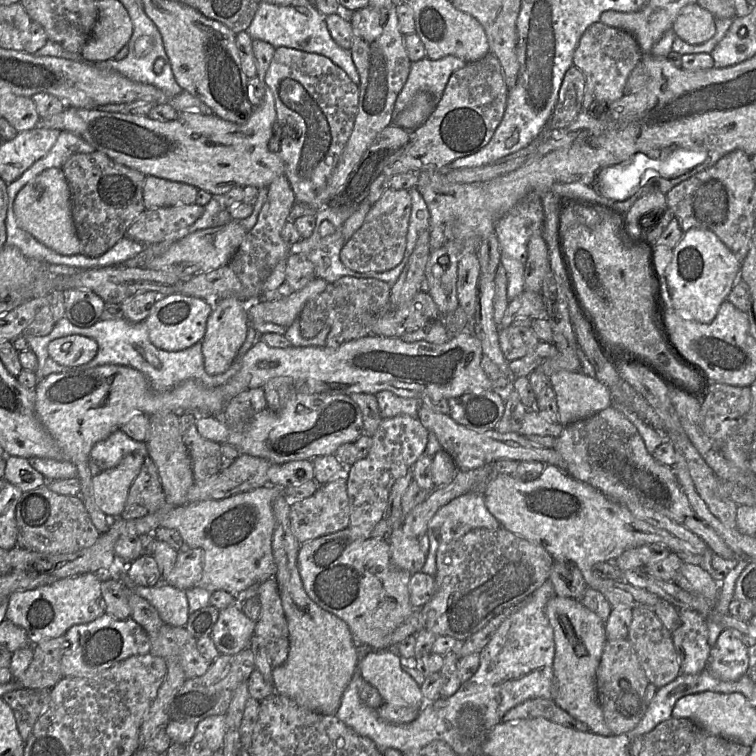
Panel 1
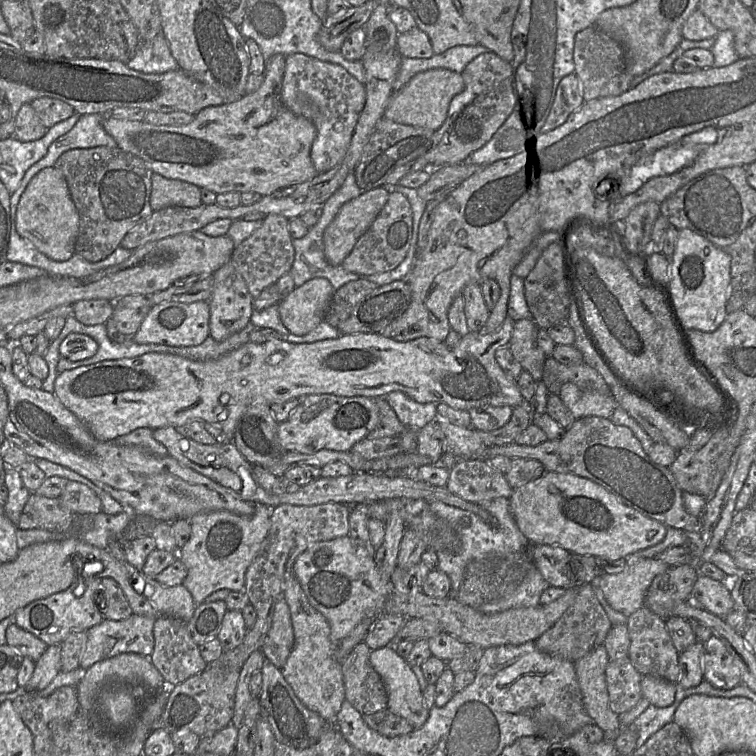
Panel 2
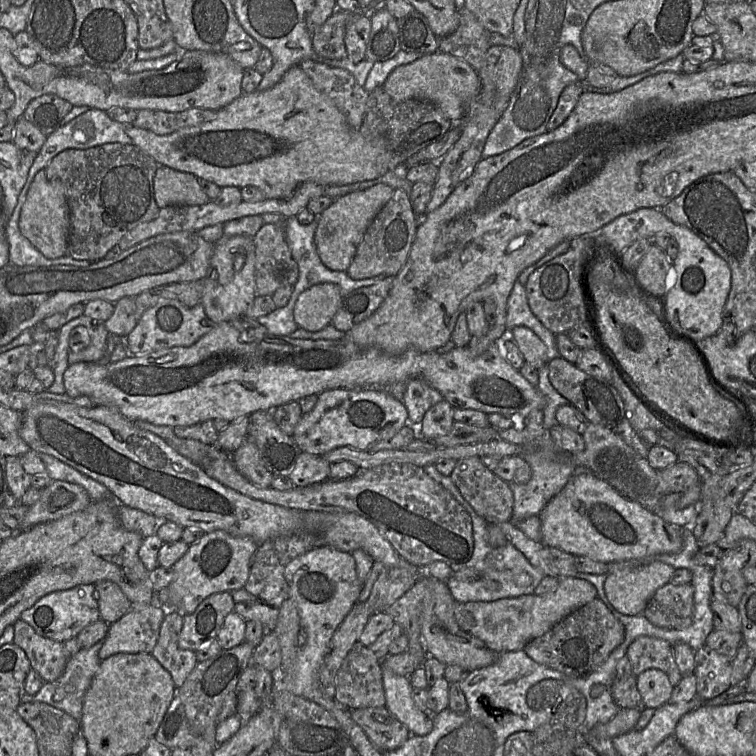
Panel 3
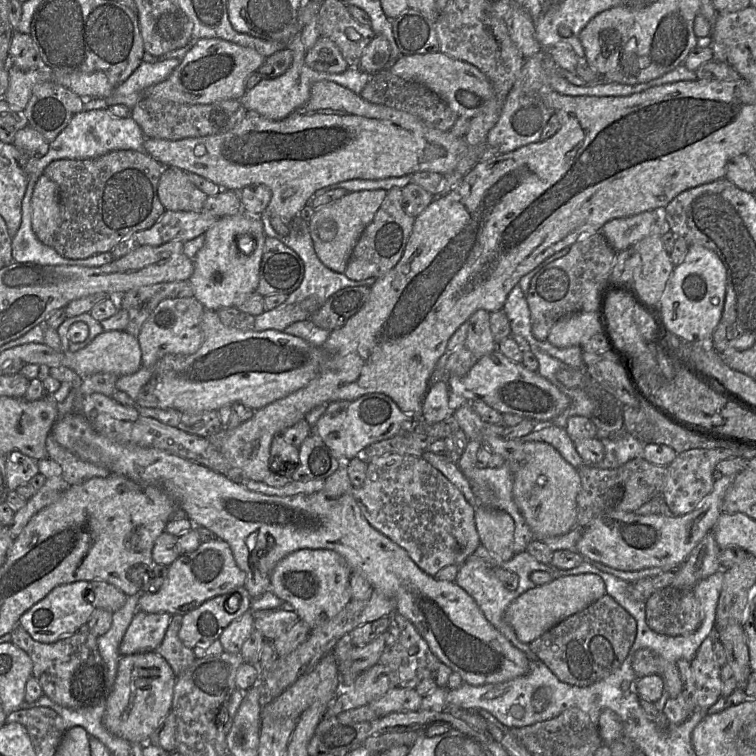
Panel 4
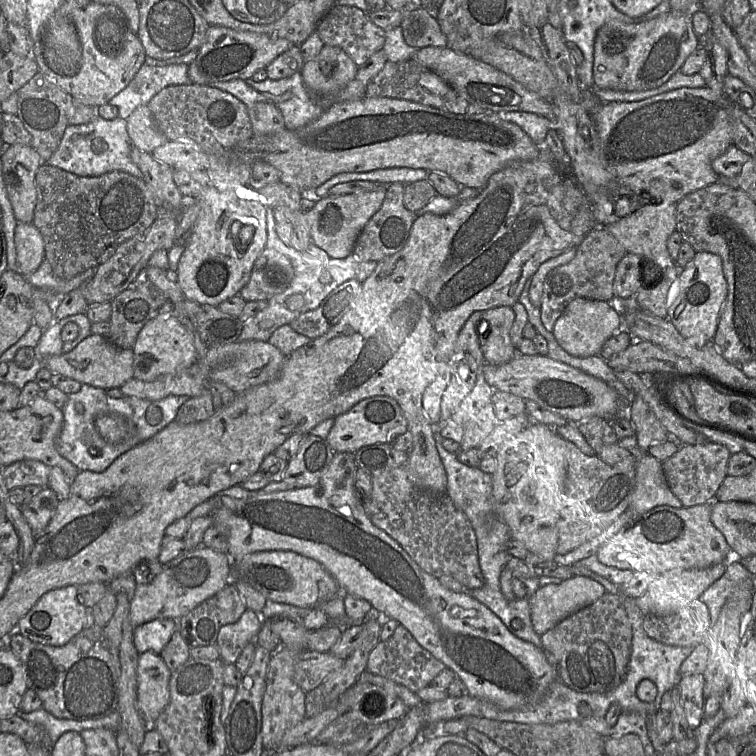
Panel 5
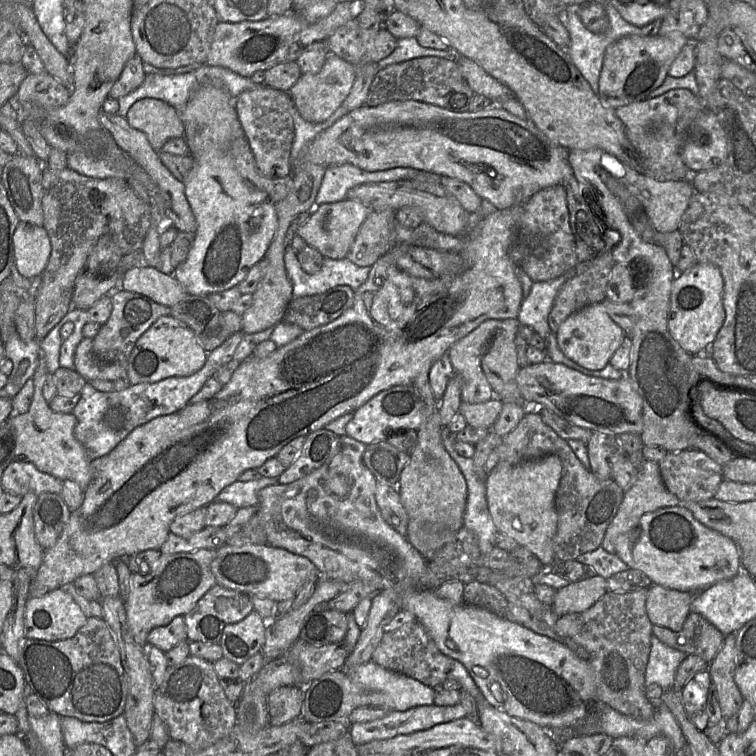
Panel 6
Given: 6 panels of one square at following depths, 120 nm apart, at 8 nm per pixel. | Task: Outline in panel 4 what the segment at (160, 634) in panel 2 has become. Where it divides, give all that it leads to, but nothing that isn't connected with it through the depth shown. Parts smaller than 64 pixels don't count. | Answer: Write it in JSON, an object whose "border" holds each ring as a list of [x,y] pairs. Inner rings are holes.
{"border":[[[172,615],[165,636],[155,652],[163,657],[178,677],[196,659],[191,648],[186,647],[179,639],[182,615]]]}

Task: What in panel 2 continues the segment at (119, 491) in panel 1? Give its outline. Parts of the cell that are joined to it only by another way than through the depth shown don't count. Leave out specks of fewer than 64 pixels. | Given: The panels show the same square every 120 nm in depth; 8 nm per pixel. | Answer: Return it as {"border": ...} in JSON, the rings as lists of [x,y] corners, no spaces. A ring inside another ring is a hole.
{"border":[[[68,480],[58,497],[63,507],[81,516],[89,516],[102,511],[98,495],[88,485]]]}

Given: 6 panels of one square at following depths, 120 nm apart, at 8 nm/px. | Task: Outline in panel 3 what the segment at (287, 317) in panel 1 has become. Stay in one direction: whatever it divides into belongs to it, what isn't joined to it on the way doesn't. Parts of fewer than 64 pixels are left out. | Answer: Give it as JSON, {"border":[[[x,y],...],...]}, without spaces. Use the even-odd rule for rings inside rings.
{"border":[[[316,284],[303,291],[294,306],[293,316],[299,328],[310,332],[331,324],[341,303],[341,292],[335,284]]]}

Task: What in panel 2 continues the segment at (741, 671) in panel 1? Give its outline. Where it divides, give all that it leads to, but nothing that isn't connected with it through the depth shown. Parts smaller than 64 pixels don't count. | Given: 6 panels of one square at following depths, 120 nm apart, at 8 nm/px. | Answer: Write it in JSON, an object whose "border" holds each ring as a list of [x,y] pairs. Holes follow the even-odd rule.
{"border":[[[711,636],[704,644],[704,679],[714,687],[730,690],[742,684],[740,668],[723,642]]]}

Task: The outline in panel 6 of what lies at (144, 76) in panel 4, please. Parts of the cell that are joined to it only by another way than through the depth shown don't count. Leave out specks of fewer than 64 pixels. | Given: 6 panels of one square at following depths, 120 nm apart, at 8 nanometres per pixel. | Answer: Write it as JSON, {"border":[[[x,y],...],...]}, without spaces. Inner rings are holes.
{"border":[[[195,72],[176,75],[146,74],[144,82],[137,89],[117,99],[117,114],[125,117],[129,108],[143,98],[159,99],[181,112],[197,88]]]}

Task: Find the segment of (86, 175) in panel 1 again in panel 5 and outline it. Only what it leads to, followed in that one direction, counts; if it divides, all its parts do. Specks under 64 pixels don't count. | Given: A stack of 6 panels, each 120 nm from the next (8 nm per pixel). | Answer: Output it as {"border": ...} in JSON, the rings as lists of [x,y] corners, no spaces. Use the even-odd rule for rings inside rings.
{"border":[[[44,162],[37,170],[35,184],[37,203],[32,223],[43,237],[45,259],[54,275],[64,280],[108,260],[122,243],[148,229],[161,214],[147,183],[123,171],[79,176]]]}

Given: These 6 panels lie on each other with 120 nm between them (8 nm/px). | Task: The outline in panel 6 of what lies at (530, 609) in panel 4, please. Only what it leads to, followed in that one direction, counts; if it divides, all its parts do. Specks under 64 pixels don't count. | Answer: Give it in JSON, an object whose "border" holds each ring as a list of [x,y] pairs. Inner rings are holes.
{"border":[[[599,575],[570,582],[556,590],[548,608],[555,618],[581,612],[593,605],[606,591],[606,579]]]}

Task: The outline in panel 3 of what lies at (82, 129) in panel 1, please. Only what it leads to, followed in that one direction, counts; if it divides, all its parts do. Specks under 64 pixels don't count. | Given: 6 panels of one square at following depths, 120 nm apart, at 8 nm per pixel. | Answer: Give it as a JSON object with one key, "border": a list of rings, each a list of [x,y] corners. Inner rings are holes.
{"border":[[[291,67],[283,76],[281,81],[270,89],[251,93],[242,93],[237,99],[230,104],[217,110],[217,116],[214,120],[202,123],[197,126],[181,128],[171,134],[157,135],[152,131],[126,125],[126,134],[131,138],[132,144],[140,148],[150,157],[152,157],[158,165],[164,165],[172,169],[193,174],[197,178],[207,180],[223,187],[238,187],[239,189],[246,186],[254,186],[259,188],[266,199],[286,199],[289,198],[295,189],[305,182],[314,182],[322,186],[342,186],[354,183],[361,183],[384,176],[390,171],[389,163],[392,158],[392,152],[387,149],[387,141],[383,136],[374,137],[371,140],[365,139],[359,130],[353,130],[345,115],[337,108],[335,103],[325,94],[317,90],[310,77],[299,67]]]}

